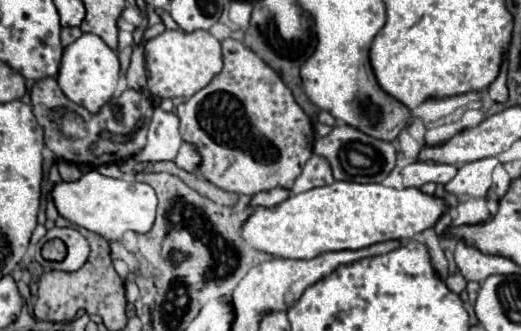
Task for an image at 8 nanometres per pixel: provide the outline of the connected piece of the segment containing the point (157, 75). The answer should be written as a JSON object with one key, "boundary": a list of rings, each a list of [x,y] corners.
{"boundary":[[[165,30],[163,34],[145,44],[145,66],[147,66],[147,90],[153,96],[191,98],[221,72],[223,68],[221,42],[209,32],[187,34],[179,30]]]}

